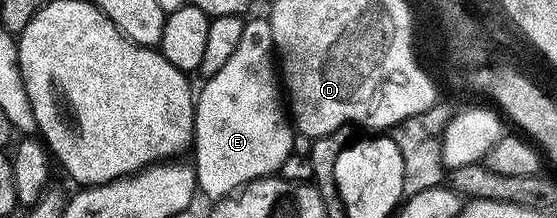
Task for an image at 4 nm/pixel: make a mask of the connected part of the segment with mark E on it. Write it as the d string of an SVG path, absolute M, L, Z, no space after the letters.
M250 17L243 28L239 48L235 48L231 60L215 72L215 76L204 79L205 87L195 98L195 121L193 123L193 145L191 155L197 171L197 188L202 195L220 200L246 187L258 178L268 178L280 171L283 160L294 153L295 130L290 115L283 105L283 90L279 85L279 70L275 65L275 51L271 24L268 17Z

